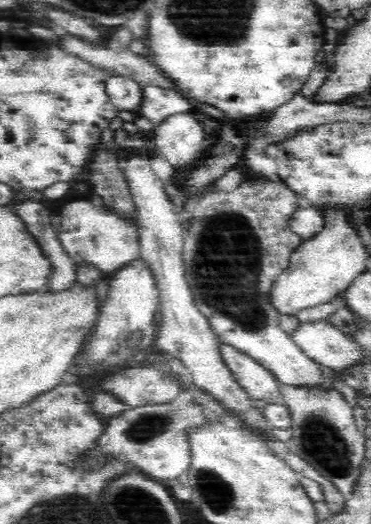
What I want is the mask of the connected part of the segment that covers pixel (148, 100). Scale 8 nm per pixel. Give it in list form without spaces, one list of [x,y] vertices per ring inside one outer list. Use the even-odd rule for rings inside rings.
[[[143,86],[144,104],[139,110],[140,116],[148,118],[154,124],[169,115],[190,112],[193,107],[181,93],[153,86]]]

